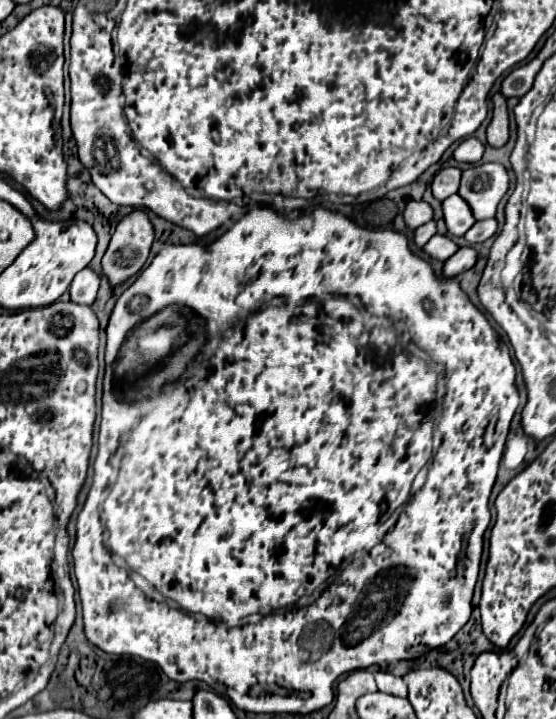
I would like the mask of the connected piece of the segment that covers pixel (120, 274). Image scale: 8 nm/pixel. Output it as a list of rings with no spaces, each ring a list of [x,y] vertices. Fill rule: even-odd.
[[[131,212],[119,222],[103,256],[103,274],[111,286],[119,286],[143,270],[151,244],[153,226],[145,212]]]

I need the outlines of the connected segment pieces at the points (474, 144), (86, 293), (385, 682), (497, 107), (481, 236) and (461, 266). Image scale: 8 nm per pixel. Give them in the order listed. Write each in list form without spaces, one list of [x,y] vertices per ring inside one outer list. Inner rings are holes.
[[[467,138],[467,140],[463,140],[463,142],[455,148],[453,158],[455,158],[457,162],[475,164],[475,162],[481,160],[483,150],[485,150],[485,148],[483,148],[483,144],[481,144],[477,138]]]
[[[85,268],[73,278],[69,294],[71,294],[73,302],[91,306],[95,302],[97,290],[99,290],[99,276],[91,268]]]
[[[385,670],[375,672],[375,682],[377,682],[377,688],[381,692],[393,694],[393,696],[401,696],[401,698],[407,696],[407,686],[403,684],[403,678],[393,676],[391,672],[385,672]]]
[[[495,94],[491,98],[493,102],[493,118],[487,126],[487,142],[493,148],[501,148],[509,140],[509,114],[507,114],[507,102],[503,94]]]
[[[495,218],[491,220],[483,220],[483,222],[475,222],[467,232],[465,232],[465,240],[469,244],[479,244],[479,242],[485,242],[487,238],[491,238],[497,230],[497,222]]]
[[[471,246],[459,248],[459,250],[445,262],[445,266],[443,266],[443,276],[445,276],[445,278],[455,278],[455,276],[459,276],[461,272],[473,268],[473,266],[475,266],[475,260],[477,260],[477,252],[475,252]]]

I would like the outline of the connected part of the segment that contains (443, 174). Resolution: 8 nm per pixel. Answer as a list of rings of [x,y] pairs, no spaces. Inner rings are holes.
[[[443,168],[437,172],[437,176],[431,182],[431,192],[437,200],[445,200],[447,196],[455,194],[459,190],[461,170],[459,168]]]

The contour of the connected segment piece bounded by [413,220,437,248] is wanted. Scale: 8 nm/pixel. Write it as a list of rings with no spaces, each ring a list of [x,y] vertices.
[[[433,220],[427,222],[427,224],[423,224],[423,226],[419,226],[419,228],[415,230],[415,234],[413,234],[415,246],[417,246],[417,248],[423,248],[423,246],[429,242],[429,238],[435,236],[435,232],[437,232],[437,228],[435,228],[435,222],[433,222]]]

